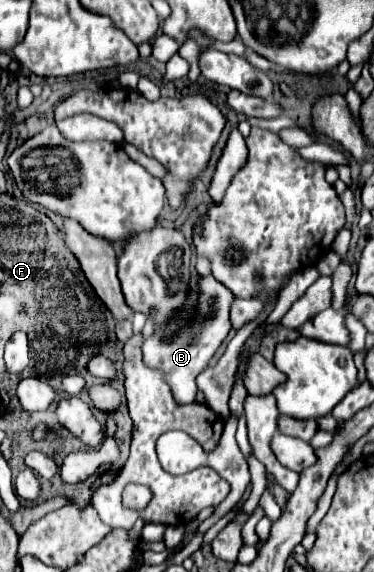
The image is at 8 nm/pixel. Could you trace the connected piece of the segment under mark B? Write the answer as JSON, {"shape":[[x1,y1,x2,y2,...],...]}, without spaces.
{"shape":[[201,277,197,281,201,293,199,293,199,313,193,315,191,321,187,321,173,337,163,339,161,333,153,333,143,343,143,361,151,369,161,369,165,373,165,379,169,381,169,389,173,393,173,399,179,405,189,405,195,401,197,385,195,377,207,367,213,353,219,349,219,345,225,341,225,337,231,331,229,321,229,305,233,301,233,295,229,289,225,289,215,277]]}

